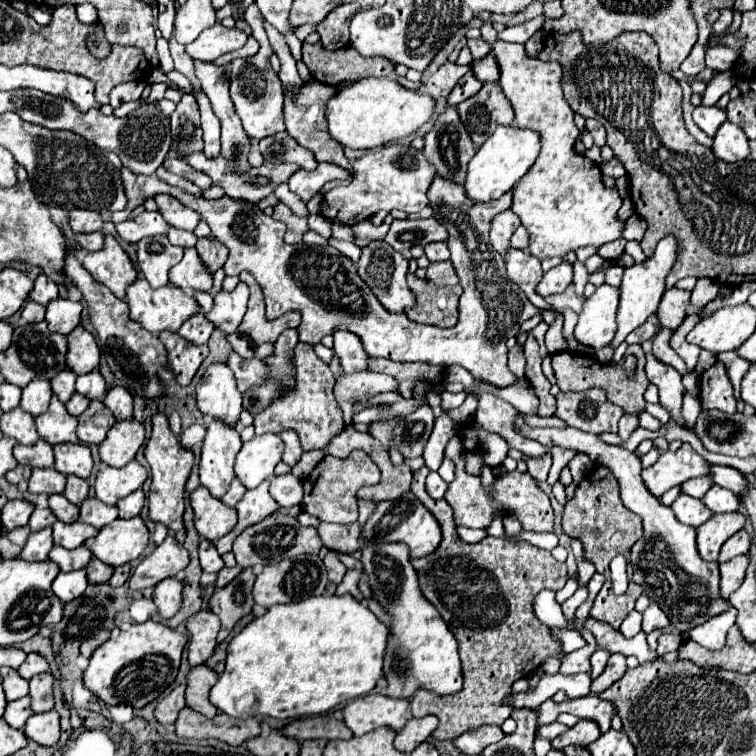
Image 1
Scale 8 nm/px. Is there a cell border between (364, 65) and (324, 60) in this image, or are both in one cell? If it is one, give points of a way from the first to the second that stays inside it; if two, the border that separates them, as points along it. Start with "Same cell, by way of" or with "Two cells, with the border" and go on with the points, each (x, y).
Same cell, by way of (344, 62)

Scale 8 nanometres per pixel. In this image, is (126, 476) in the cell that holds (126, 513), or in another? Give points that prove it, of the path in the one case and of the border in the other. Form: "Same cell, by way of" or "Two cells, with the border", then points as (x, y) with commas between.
Two cells, with the border (117, 506), (120, 500), (141, 488)

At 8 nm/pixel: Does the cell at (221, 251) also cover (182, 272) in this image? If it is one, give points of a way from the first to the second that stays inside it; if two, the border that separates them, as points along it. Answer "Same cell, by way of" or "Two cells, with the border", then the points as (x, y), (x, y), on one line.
Two cells, with the border (195, 247), (203, 263), (206, 263), (209, 271), (212, 271), (214, 274)

